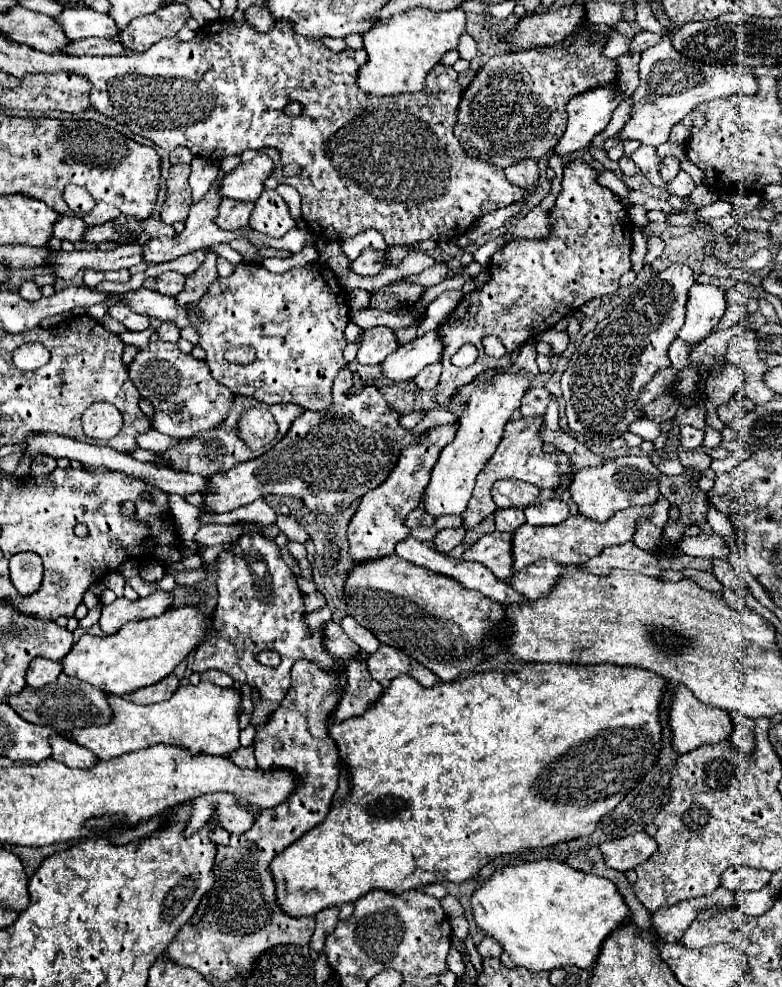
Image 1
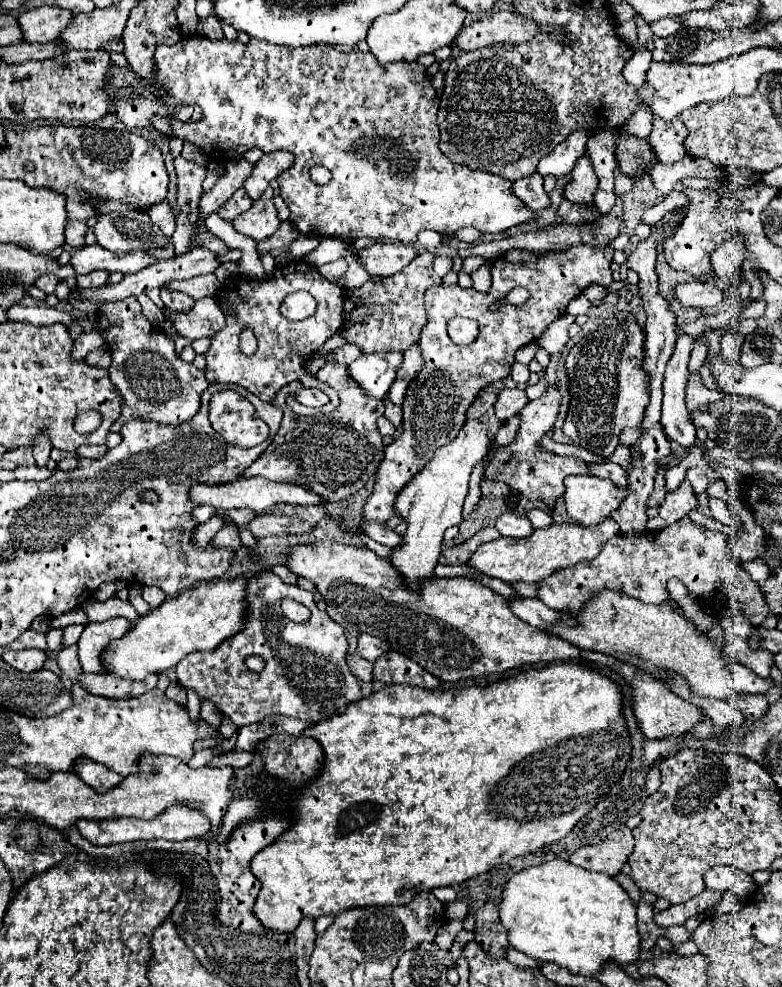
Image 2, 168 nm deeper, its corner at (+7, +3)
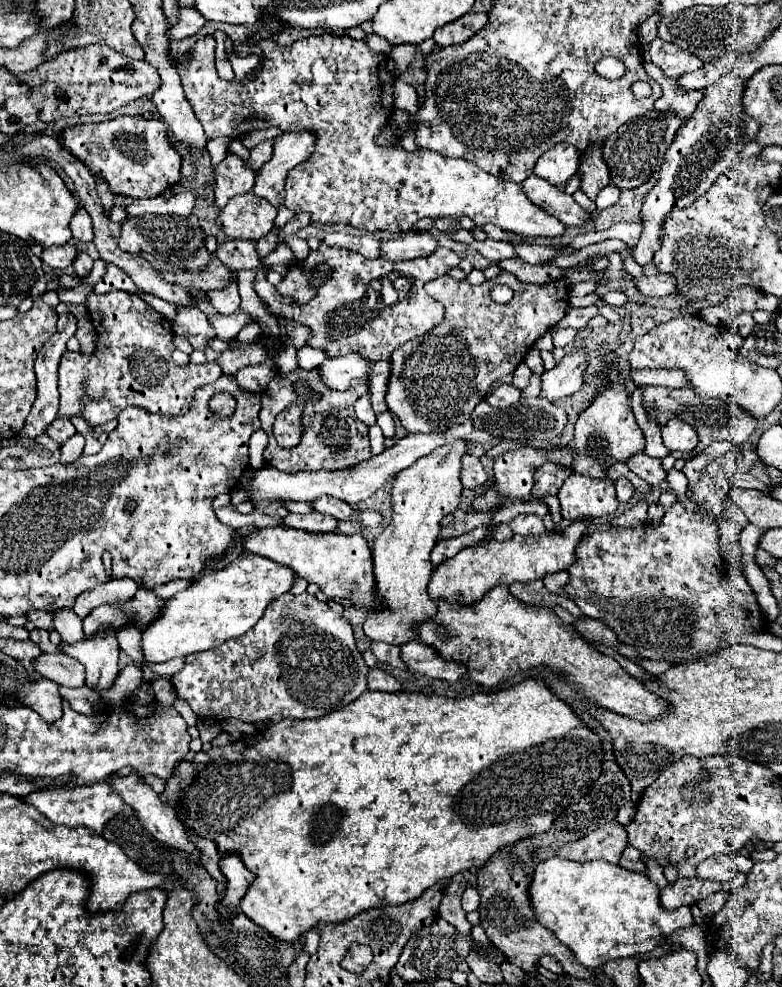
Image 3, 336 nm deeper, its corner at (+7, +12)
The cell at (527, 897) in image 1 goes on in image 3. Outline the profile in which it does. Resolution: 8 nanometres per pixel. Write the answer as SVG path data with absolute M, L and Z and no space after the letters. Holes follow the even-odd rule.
M553 856L549 860L543 860L535 866L535 872L531 876L529 884L529 898L531 898L531 908L535 912L535 918L551 930L561 944L565 944L575 960L593 970L599 968L601 964L609 960L619 960L619 958L631 958L639 954L647 954L655 950L659 944L663 944L665 936L691 926L693 924L693 914L689 906L665 912L659 904L659 890L657 884L651 882L645 874L629 872L621 866L603 862L603 860L593 860L593 862L575 862L575 860L565 860L559 856Z

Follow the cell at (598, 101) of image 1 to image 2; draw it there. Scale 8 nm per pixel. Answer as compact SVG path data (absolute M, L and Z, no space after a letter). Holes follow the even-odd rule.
M577 131L577 133L571 133L567 137L567 141L563 141L561 145L557 145L557 151L549 153L547 157L543 157L537 165L537 173L541 177L565 177L573 171L575 163L579 157L585 155L585 143L587 143L589 135Z

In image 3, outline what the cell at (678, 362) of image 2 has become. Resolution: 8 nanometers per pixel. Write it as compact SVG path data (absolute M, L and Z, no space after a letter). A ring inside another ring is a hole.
M679 416L671 418L665 424L665 428L661 428L661 434L663 434L663 444L669 450L693 450L699 442L697 432L689 424L685 424L685 420L681 420Z

